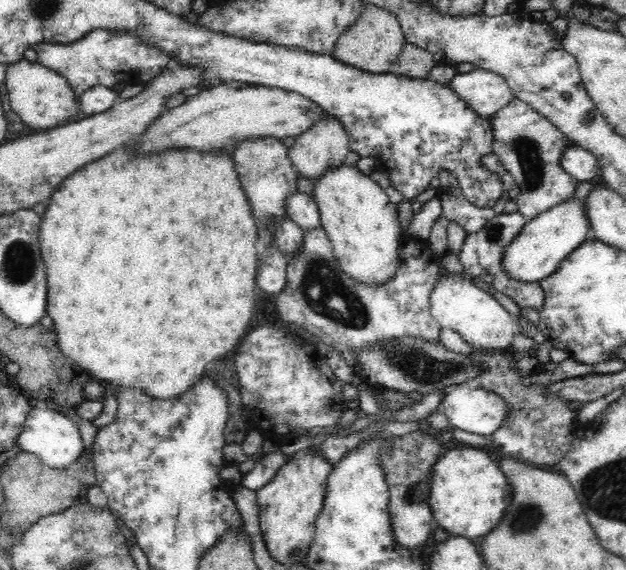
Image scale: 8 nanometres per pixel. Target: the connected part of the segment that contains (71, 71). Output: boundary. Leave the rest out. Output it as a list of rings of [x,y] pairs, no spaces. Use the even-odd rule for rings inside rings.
[[[106,30],[90,31],[82,39],[68,45],[60,43],[40,43],[35,48],[37,62],[62,75],[79,96],[81,92],[95,86],[111,88],[116,83],[125,85],[146,85],[155,79],[171,60],[157,47],[148,47],[134,35],[113,34]]]

